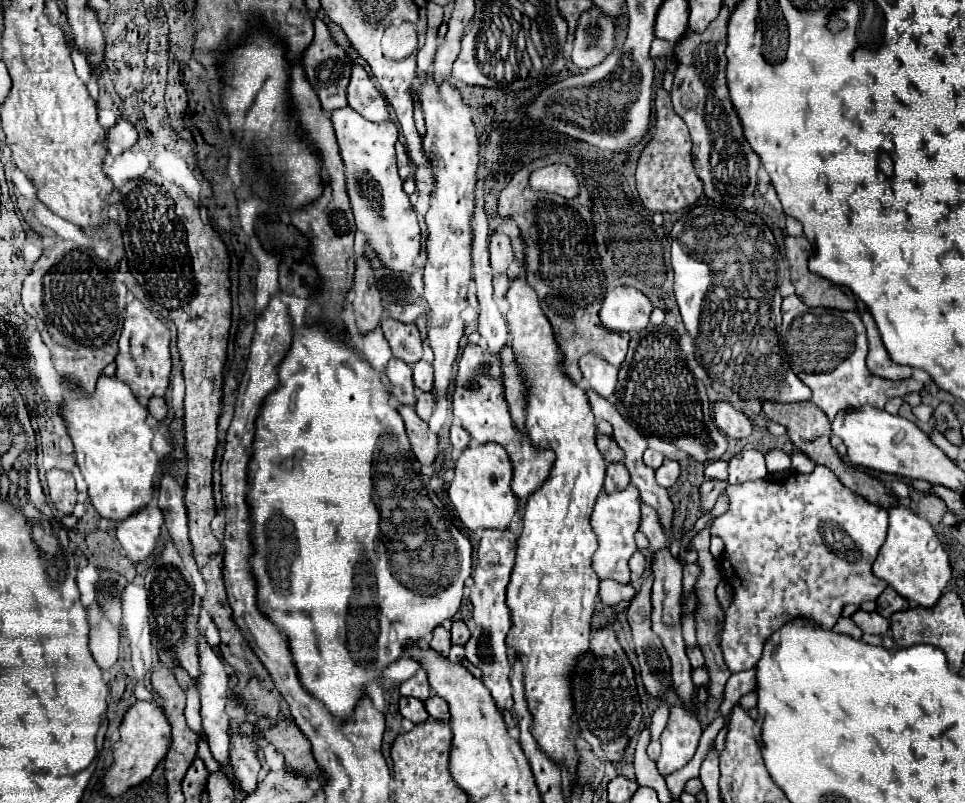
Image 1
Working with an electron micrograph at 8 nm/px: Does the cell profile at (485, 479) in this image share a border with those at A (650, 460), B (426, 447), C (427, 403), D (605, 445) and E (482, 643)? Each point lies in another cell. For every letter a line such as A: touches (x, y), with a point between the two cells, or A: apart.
A: apart
B: apart
C: apart
D: apart
E: touches (495, 527)

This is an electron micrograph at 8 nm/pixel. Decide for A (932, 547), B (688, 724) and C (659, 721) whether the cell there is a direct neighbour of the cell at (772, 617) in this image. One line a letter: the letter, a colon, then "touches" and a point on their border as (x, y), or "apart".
A: touches (879, 552)
B: apart
C: apart

